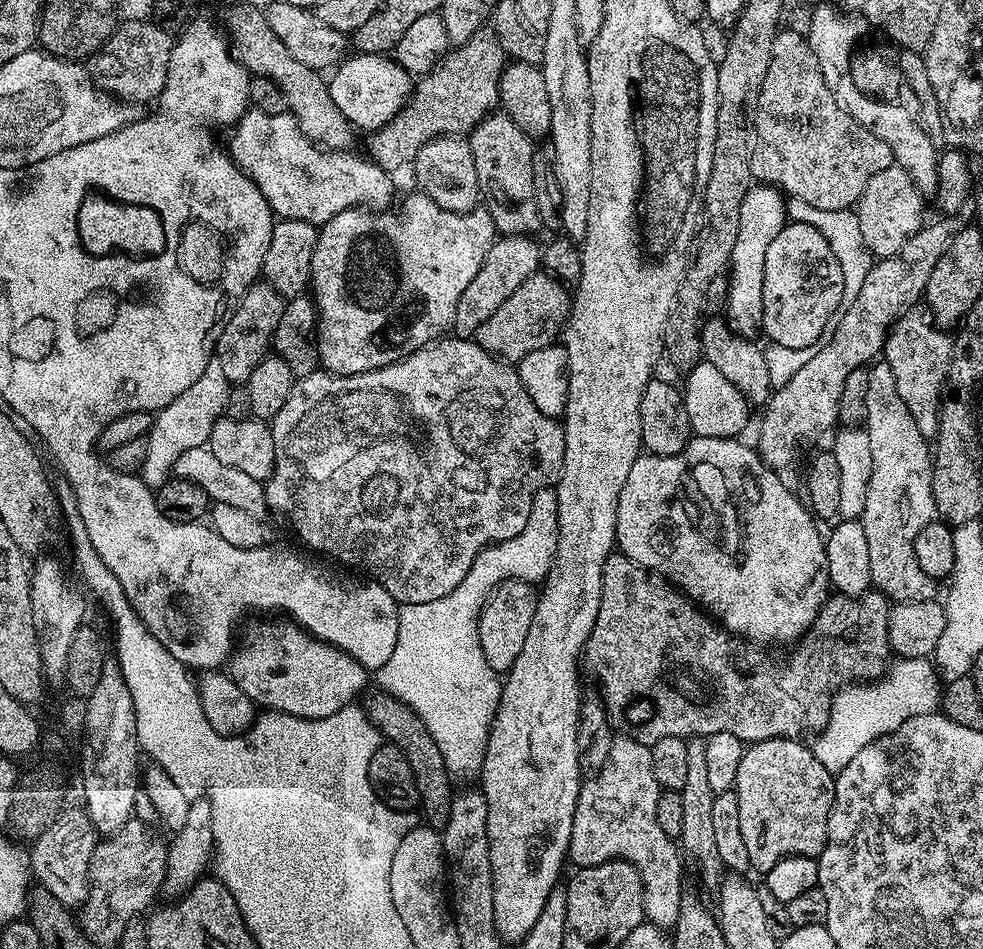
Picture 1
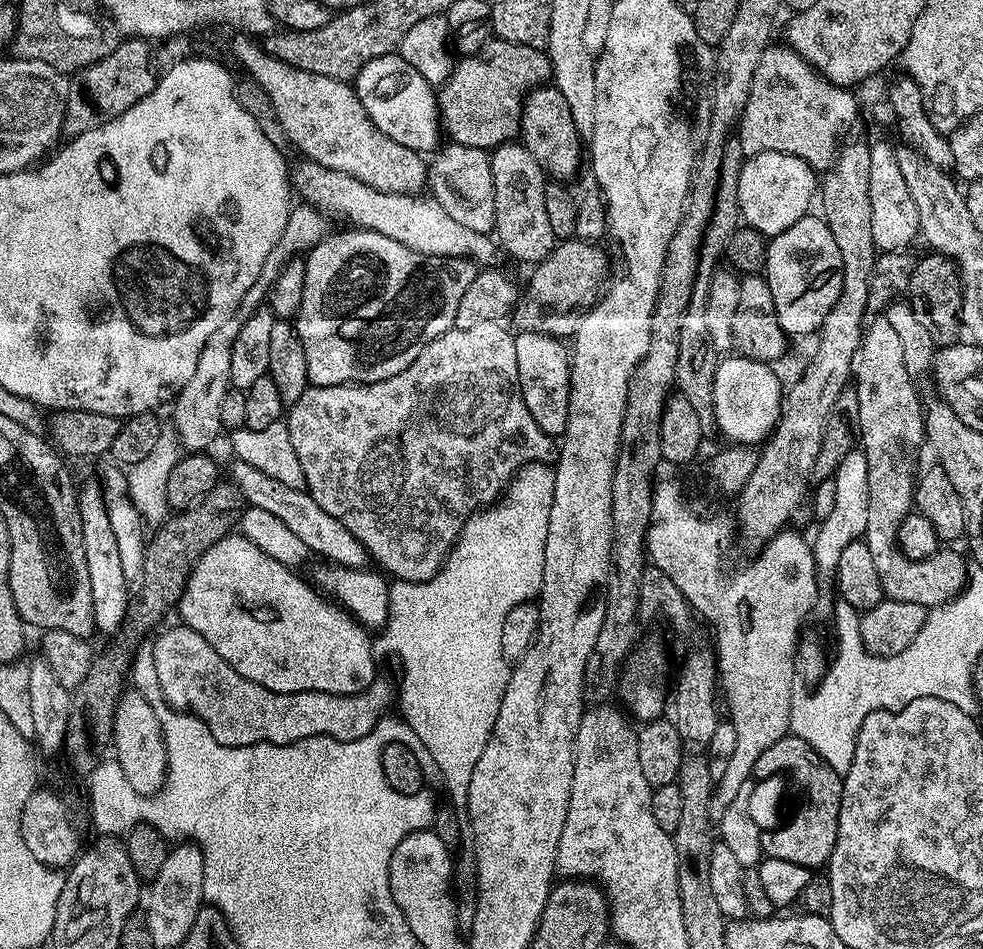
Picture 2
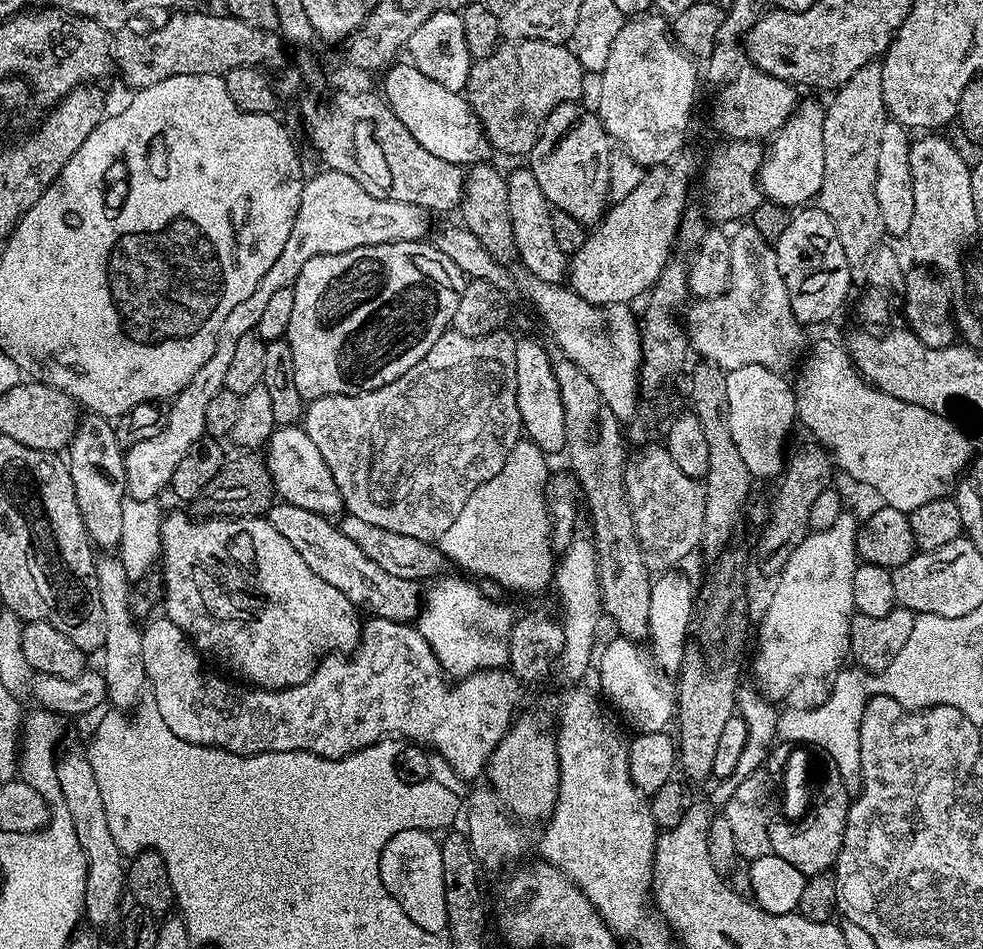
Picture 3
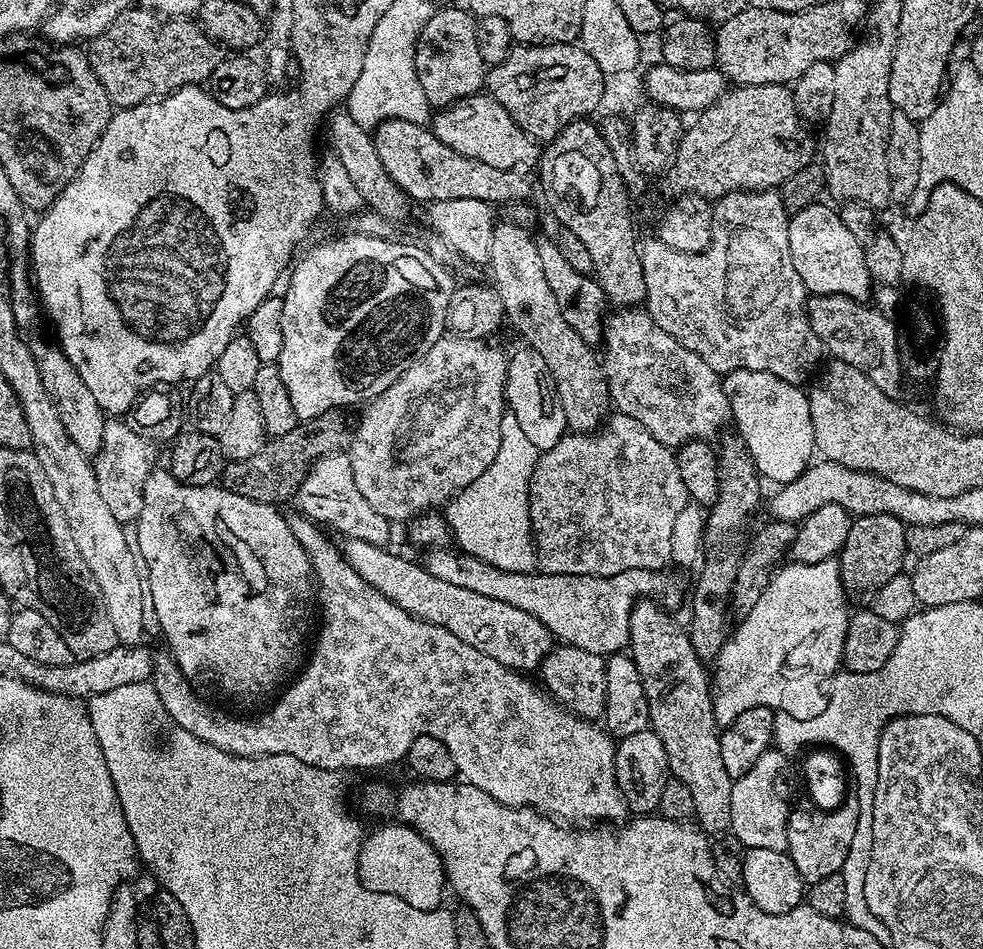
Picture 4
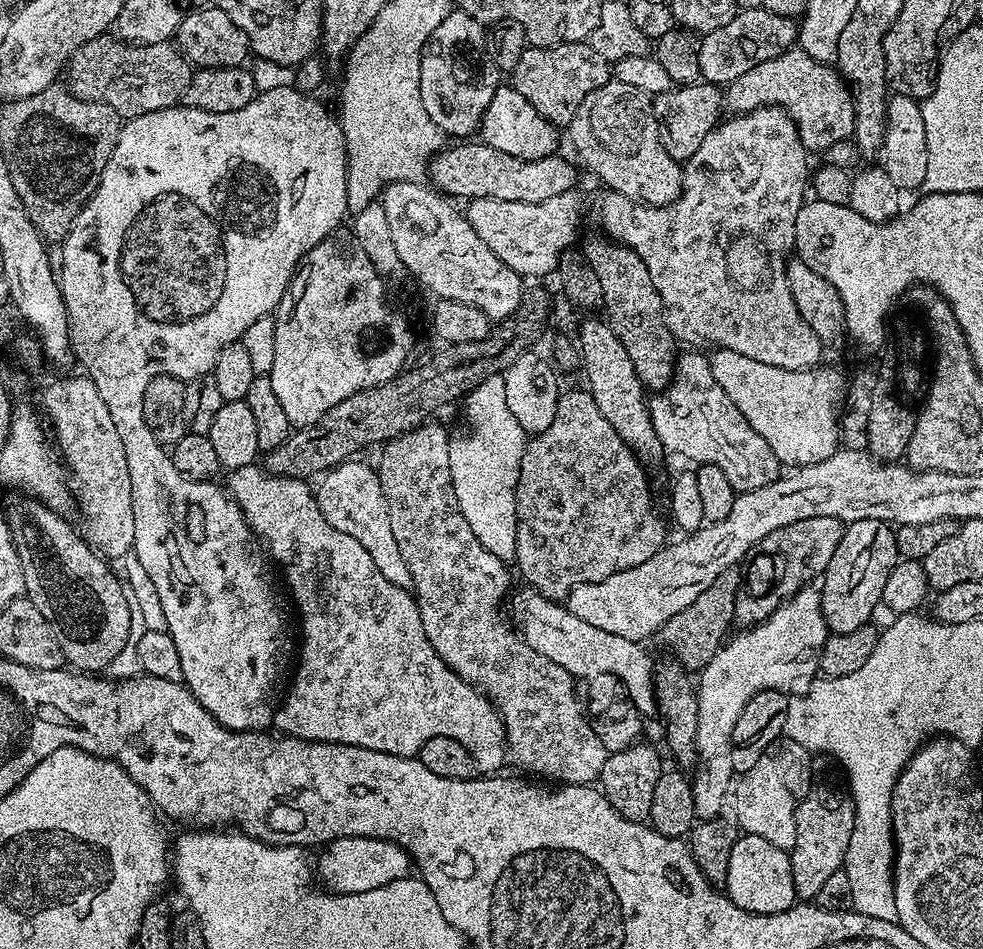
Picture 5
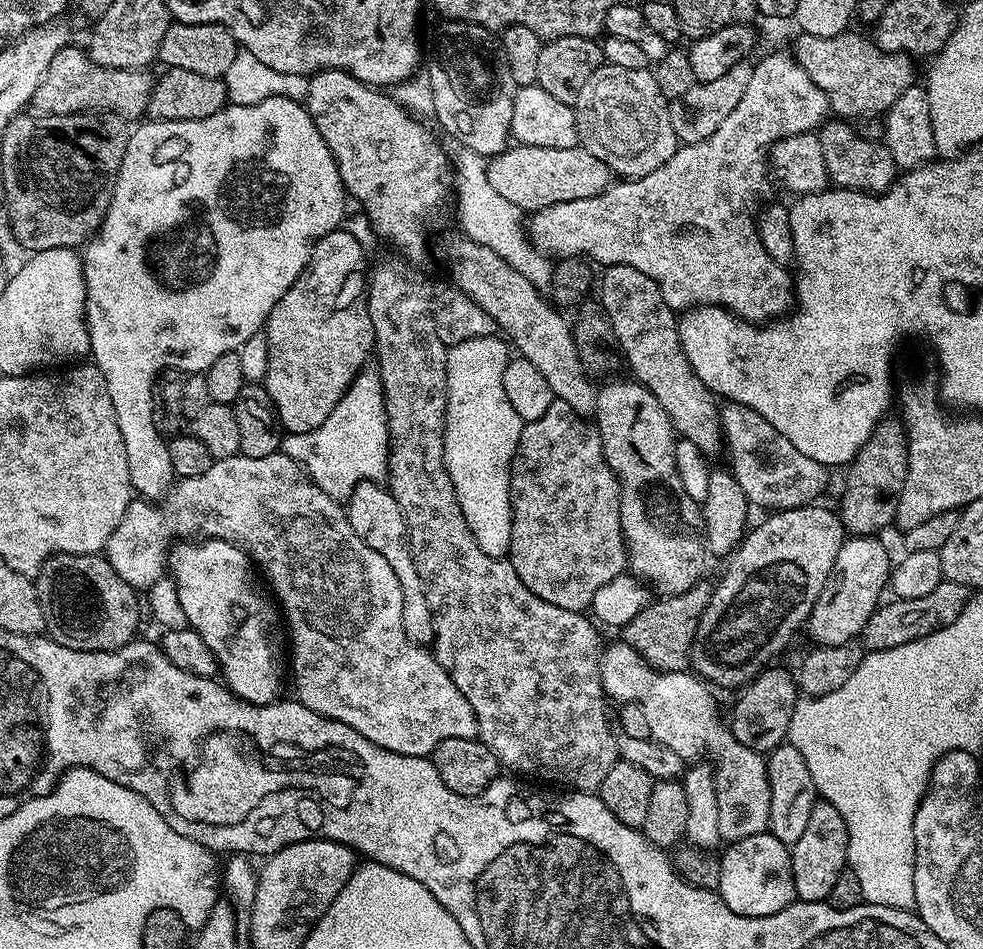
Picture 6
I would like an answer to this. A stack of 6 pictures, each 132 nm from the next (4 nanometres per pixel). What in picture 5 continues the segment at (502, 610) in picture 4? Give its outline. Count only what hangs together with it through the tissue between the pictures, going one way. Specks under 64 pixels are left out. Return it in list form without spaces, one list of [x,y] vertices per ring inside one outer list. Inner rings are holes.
[[[527,586],[518,588],[510,596],[510,608],[512,604],[510,620],[523,636],[524,641],[534,650],[538,650],[538,654],[550,658],[552,662],[558,662],[574,678],[617,676],[628,691],[625,692],[627,699],[631,700],[636,711],[641,714],[647,714],[652,707],[654,709],[657,707],[657,693],[654,691],[654,663],[652,664],[641,641],[618,638],[618,634],[598,630],[598,626],[590,626],[590,622],[582,622],[582,618],[578,618],[578,614],[574,614],[563,603],[547,600],[543,594]]]

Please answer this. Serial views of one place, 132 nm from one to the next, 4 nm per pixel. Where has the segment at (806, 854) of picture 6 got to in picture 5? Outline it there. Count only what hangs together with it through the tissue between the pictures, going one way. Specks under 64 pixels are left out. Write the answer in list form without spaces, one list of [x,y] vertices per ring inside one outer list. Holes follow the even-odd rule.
[[[813,787],[796,811],[798,838],[790,855],[794,890],[801,901],[815,901],[818,890],[822,890],[830,874],[843,869],[846,850],[850,846],[850,834],[856,828],[856,808],[851,802],[846,802],[845,793],[841,792],[835,792],[832,788]]]

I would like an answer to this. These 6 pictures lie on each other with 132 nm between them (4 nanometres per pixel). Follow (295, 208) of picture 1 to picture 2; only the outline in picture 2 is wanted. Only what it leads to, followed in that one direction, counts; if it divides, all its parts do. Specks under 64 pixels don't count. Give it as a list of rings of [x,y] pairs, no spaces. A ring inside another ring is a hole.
[[[301,159],[300,165],[293,167],[290,172],[290,183],[295,195],[305,204],[312,205],[313,208],[332,216],[345,216],[350,220],[351,225],[359,226],[369,232],[377,232],[386,238],[394,238],[402,246],[414,250],[418,254],[427,256],[463,256],[471,258],[480,266],[492,266],[497,263],[496,259],[502,256],[501,249],[497,241],[489,233],[470,230],[467,226],[462,226],[455,218],[450,218],[446,210],[433,200],[431,195],[416,194],[407,196],[397,192],[379,192],[374,190],[374,186],[366,186],[358,182],[358,178],[350,178],[350,174],[342,174],[338,170],[330,170],[321,164],[315,164],[312,160]]]

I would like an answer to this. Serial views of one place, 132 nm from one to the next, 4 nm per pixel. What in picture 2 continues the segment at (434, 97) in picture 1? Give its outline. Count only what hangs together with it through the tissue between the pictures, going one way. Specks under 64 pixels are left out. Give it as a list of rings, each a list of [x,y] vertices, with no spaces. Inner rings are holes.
[[[493,38],[472,56],[460,56],[450,78],[438,88],[440,123],[447,139],[485,150],[515,141],[521,135],[524,99],[532,89],[547,85],[551,75],[547,51],[509,40]]]

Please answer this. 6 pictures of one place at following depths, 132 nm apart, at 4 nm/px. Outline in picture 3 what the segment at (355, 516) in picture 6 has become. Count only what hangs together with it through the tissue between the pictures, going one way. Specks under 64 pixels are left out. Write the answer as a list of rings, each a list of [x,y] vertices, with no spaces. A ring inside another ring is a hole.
[[[277,427],[272,437],[268,439],[267,452],[268,473],[272,476],[277,497],[283,503],[302,506],[302,510],[310,510],[314,514],[329,518],[335,517],[335,512],[345,511],[344,499],[334,482],[334,474],[330,474],[330,466],[326,466],[326,458],[322,458],[318,446],[310,442],[310,434],[306,434],[303,427]]]

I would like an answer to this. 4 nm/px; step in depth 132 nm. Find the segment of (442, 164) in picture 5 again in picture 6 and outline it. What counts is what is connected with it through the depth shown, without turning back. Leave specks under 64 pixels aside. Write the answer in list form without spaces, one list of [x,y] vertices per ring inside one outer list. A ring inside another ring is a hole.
[[[513,143],[504,151],[491,157],[487,161],[488,181],[506,202],[514,202],[514,206],[520,208],[521,213],[531,214],[542,210],[546,206],[554,206],[558,202],[578,202],[578,198],[594,198],[602,194],[608,185],[613,183],[614,173],[608,169],[606,162],[594,158],[582,147],[555,148],[554,146],[526,146]]]

